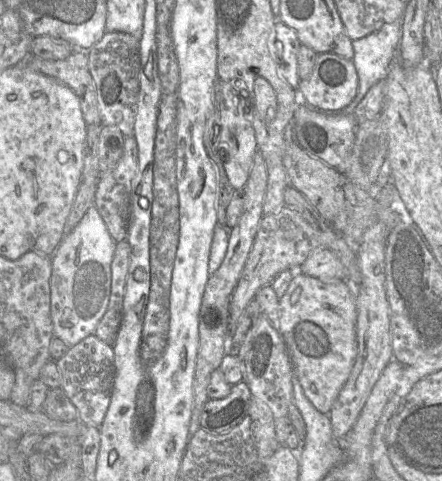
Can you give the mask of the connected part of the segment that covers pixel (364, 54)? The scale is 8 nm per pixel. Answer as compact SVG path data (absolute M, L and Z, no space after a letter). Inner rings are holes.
M402 19L353 41L352 61L359 78L358 92L347 107L336 113L354 114L369 89L387 78L390 63L399 51L401 39Z

